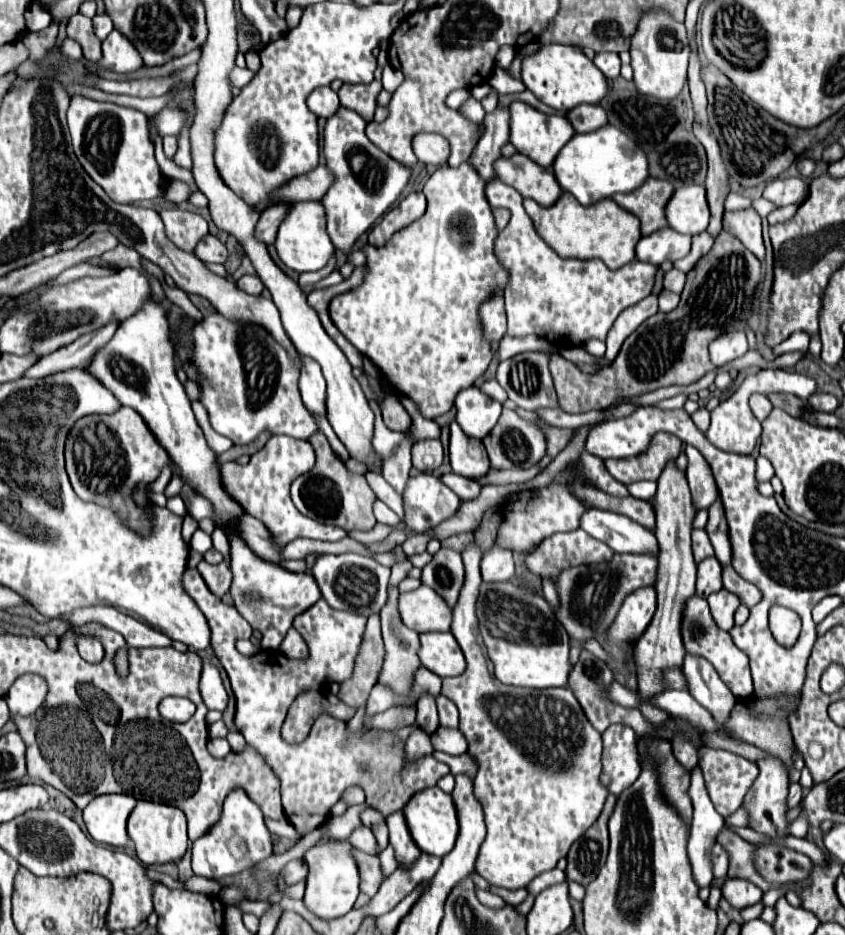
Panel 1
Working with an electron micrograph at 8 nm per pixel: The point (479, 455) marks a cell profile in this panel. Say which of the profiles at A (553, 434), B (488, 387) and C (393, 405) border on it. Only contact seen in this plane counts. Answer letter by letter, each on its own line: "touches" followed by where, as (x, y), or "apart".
A: apart
B: apart
C: apart

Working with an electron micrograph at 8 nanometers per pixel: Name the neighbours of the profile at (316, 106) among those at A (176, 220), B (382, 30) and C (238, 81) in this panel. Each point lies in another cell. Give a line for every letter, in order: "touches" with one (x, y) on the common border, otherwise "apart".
A: apart
B: touches (307, 97)
C: apart

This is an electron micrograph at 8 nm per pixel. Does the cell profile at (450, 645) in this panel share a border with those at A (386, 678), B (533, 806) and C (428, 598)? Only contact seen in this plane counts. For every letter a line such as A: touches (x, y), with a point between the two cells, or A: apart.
A: touches (418, 650)
B: touches (463, 656)
C: touches (434, 631)

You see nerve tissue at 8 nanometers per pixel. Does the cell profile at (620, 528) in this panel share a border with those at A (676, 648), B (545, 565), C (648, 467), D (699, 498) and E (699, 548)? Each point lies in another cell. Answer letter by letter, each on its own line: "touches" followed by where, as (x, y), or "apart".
A: touches (657, 544)
B: touches (597, 539)
C: apart
D: apart
E: apart

